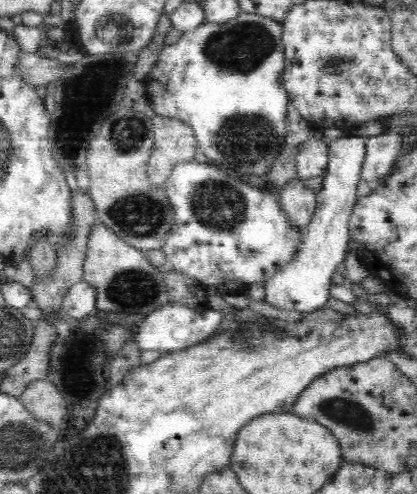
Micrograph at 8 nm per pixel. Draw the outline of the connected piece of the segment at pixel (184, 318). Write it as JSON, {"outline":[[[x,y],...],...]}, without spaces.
{"outline":[[[166,303],[162,308],[154,310],[145,316],[133,333],[132,341],[141,352],[157,350],[161,353],[170,353],[184,349],[208,339],[220,326],[225,314],[211,307],[194,310],[180,303]]]}

